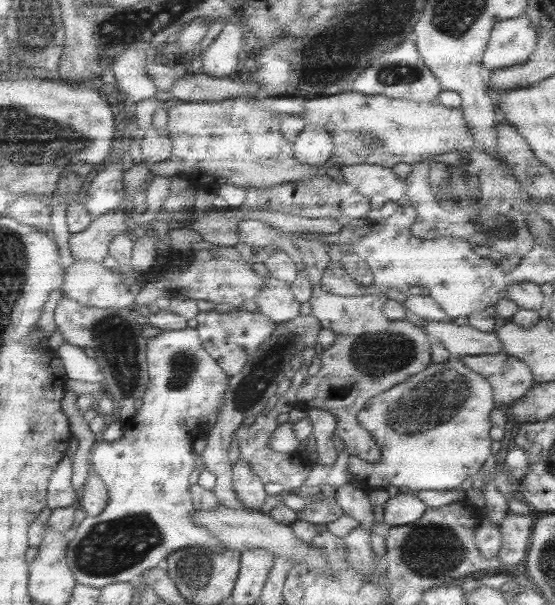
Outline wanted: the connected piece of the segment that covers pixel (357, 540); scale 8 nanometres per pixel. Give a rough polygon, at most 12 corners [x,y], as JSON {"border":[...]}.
{"border":[[355,527],[345,536],[348,561],[367,578],[376,571],[371,531]]}

